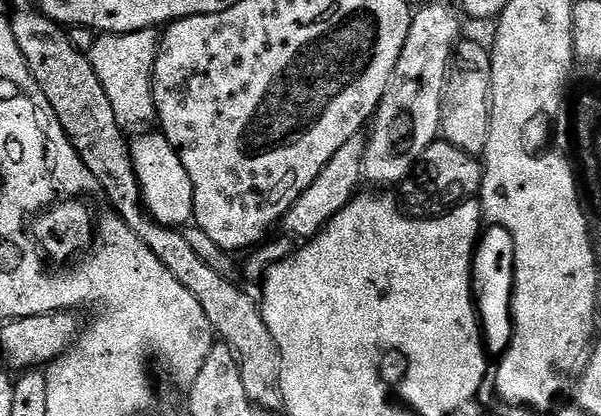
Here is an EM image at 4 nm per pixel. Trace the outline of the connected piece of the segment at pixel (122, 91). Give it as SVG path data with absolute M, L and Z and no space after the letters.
M152 29L125 35L101 34L94 41L94 49L90 53L92 68L94 73L98 73L98 81L102 81L102 89L106 89L106 97L110 97L110 105L114 105L114 113L121 128L144 129L148 122L156 119L152 96L152 66L156 60L157 46L158 35Z

